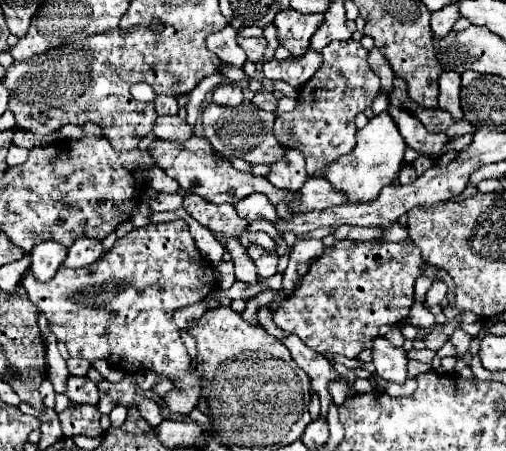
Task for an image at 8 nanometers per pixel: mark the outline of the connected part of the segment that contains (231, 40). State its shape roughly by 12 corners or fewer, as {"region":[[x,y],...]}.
{"region":[[237,31],[207,37],[207,47],[225,63],[243,67],[247,57]]}

